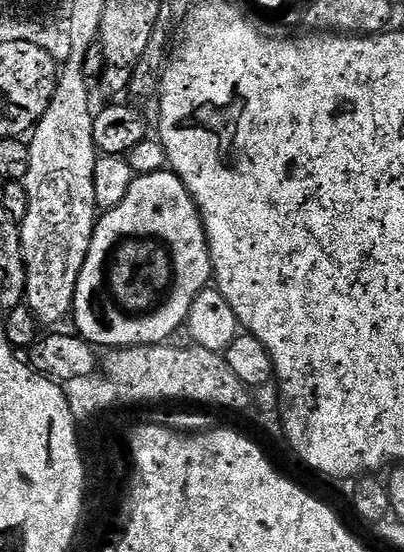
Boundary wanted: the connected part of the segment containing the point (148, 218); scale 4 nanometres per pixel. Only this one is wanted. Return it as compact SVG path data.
M170 169L158 170L152 174L136 176L129 192L117 208L106 211L96 221L93 240L89 244L89 252L85 256L85 264L81 268L81 276L75 289L75 305L73 307L74 329L78 337L84 338L96 348L122 348L125 346L158 346L163 343L165 336L171 335L176 328L186 323L189 308L193 308L193 300L197 300L197 292L208 289L212 281L211 250L207 246L207 229L203 227L203 217L199 215L193 196L185 188L185 184Z

